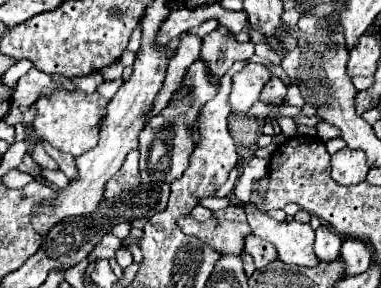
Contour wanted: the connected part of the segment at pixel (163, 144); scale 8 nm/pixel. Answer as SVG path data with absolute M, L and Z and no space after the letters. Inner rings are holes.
M197 60L197 64L191 64L187 72L187 80L183 84L183 92L171 100L171 108L165 108L155 120L149 120L147 126L139 134L139 166L141 166L141 182L143 184L155 184L155 182L173 182L179 178L189 164L189 156L193 152L191 134L187 130L187 122L195 122L197 112L201 106L215 96L219 90L219 84L211 84L207 80L207 68L203 68L203 62ZM193 90L193 94L189 92Z

